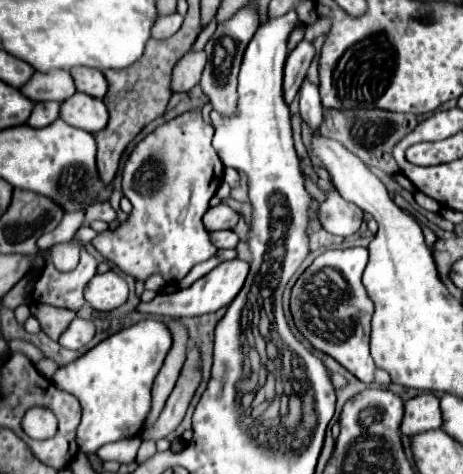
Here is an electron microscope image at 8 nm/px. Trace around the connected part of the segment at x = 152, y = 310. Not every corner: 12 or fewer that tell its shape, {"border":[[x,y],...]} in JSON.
{"border":[[234,258],[186,290],[136,306],[142,314],[184,318],[228,306],[248,262]]}

